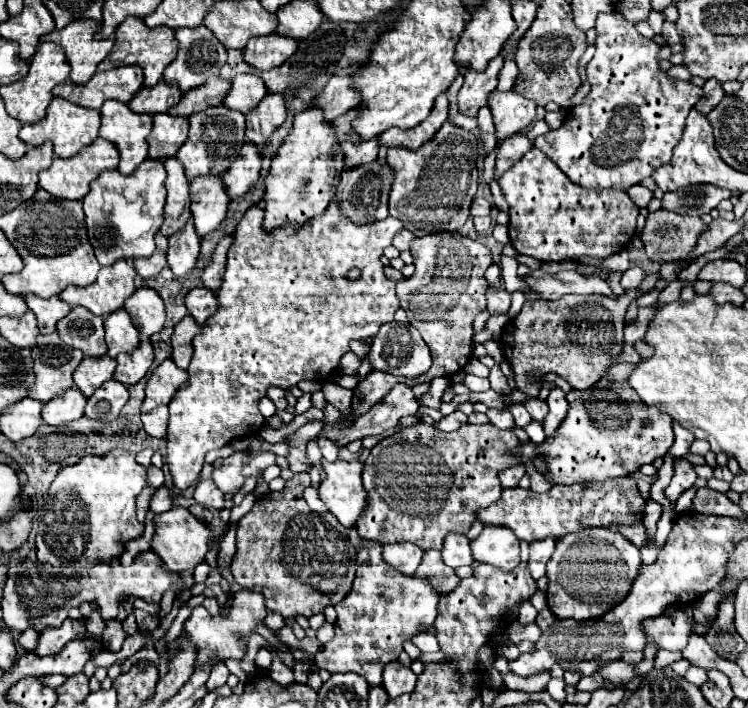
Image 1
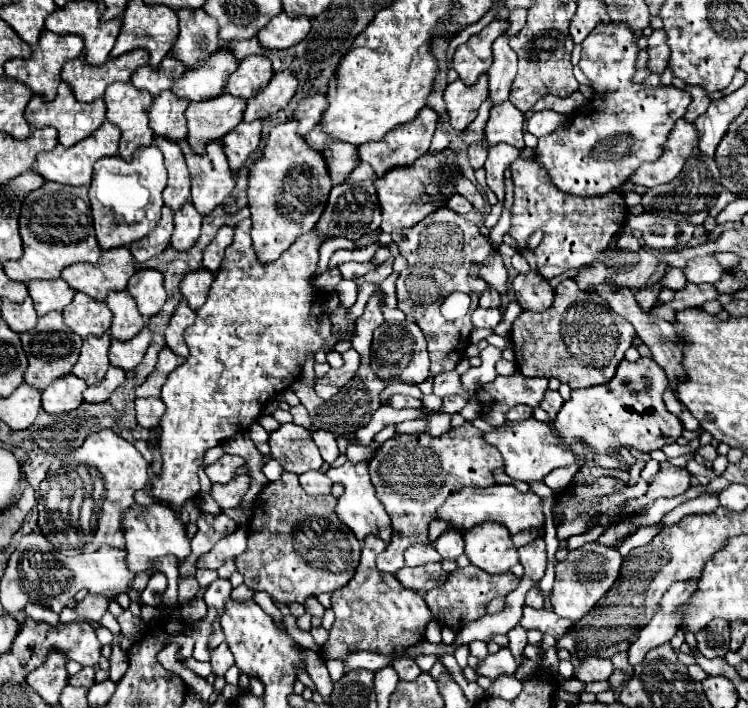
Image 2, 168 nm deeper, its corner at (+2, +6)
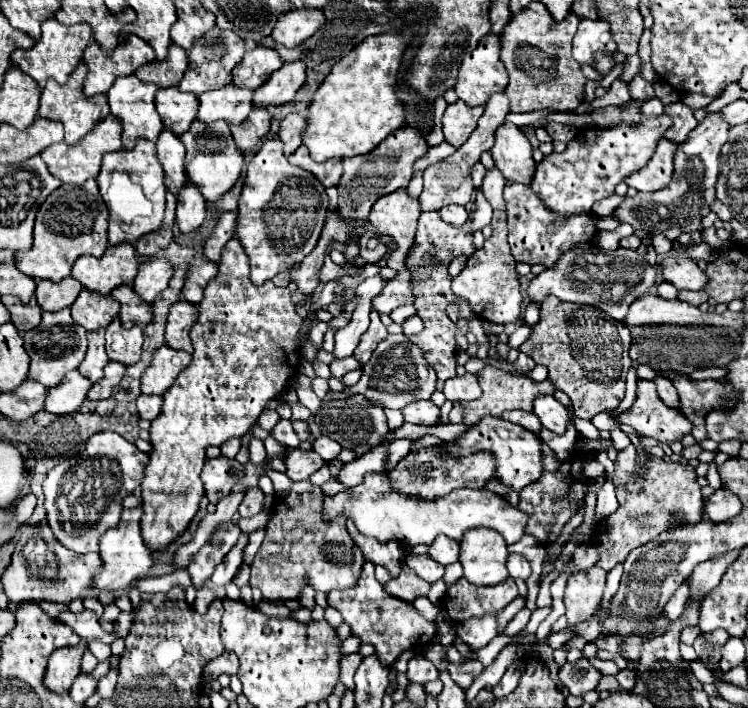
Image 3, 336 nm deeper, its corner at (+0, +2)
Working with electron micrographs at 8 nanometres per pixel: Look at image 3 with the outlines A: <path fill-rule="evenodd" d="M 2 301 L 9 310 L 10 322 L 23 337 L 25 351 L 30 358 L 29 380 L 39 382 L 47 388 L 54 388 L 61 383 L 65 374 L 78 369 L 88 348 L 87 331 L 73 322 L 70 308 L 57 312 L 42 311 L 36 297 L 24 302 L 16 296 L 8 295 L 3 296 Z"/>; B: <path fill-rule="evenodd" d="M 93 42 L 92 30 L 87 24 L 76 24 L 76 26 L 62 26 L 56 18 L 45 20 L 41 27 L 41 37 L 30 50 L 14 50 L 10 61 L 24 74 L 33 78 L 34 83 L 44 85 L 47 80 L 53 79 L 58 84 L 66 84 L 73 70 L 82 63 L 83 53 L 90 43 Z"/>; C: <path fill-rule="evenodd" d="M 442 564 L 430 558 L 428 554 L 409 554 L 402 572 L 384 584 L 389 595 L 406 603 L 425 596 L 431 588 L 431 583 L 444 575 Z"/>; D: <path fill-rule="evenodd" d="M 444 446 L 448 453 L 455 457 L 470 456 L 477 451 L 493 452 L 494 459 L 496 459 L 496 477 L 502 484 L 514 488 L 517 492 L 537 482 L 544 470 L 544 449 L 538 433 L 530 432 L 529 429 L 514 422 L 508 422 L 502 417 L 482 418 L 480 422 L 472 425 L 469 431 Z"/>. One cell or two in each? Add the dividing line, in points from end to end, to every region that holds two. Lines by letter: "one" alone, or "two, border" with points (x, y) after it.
A: two, border (42, 311), (37, 325), (21, 334)
B: one
C: two, border (404, 566), (412, 569), (430, 583)
D: one

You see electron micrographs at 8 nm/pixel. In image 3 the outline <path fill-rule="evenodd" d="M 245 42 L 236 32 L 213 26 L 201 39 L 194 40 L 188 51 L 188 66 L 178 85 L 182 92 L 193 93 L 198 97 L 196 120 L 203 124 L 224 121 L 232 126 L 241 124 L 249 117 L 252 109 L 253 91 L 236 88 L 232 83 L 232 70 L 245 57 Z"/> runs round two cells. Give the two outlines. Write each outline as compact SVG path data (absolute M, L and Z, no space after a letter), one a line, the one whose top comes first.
M213 26L201 39L194 40L193 48L188 51L188 66L178 85L179 90L199 97L204 92L229 86L232 83L232 70L241 63L245 53L245 42L236 32Z
M233 83L204 92L198 97L196 120L203 124L224 121L232 126L241 124L252 109L253 91L236 88Z

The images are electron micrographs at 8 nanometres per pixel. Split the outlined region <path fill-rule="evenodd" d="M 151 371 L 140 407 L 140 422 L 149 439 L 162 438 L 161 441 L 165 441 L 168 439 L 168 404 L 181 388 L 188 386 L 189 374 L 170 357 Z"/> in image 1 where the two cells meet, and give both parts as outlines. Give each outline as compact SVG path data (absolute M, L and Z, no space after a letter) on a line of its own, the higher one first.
M166 357L157 367L151 368L151 371L152 374L144 389L145 399L140 407L140 413L148 413L160 406L168 405L181 388L188 386L187 370L179 368L170 357Z
M168 405L158 407L148 413L140 413L140 422L145 429L149 439L162 438L161 441L168 439Z

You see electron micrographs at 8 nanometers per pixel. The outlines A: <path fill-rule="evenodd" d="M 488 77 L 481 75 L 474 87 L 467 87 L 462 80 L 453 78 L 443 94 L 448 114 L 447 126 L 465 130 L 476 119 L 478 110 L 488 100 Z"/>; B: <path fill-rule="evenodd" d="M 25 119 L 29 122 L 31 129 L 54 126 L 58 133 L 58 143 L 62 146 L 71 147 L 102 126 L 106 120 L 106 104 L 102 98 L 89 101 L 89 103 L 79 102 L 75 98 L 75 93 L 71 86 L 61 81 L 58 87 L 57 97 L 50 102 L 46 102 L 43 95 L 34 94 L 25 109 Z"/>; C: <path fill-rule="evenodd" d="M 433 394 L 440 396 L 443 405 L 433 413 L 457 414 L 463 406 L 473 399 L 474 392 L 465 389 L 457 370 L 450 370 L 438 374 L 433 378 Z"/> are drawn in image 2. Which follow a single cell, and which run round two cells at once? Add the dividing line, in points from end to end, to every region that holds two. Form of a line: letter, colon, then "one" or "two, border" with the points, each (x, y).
A: one
B: one
C: two, border (442, 398), (449, 394), (458, 394), (466, 402)

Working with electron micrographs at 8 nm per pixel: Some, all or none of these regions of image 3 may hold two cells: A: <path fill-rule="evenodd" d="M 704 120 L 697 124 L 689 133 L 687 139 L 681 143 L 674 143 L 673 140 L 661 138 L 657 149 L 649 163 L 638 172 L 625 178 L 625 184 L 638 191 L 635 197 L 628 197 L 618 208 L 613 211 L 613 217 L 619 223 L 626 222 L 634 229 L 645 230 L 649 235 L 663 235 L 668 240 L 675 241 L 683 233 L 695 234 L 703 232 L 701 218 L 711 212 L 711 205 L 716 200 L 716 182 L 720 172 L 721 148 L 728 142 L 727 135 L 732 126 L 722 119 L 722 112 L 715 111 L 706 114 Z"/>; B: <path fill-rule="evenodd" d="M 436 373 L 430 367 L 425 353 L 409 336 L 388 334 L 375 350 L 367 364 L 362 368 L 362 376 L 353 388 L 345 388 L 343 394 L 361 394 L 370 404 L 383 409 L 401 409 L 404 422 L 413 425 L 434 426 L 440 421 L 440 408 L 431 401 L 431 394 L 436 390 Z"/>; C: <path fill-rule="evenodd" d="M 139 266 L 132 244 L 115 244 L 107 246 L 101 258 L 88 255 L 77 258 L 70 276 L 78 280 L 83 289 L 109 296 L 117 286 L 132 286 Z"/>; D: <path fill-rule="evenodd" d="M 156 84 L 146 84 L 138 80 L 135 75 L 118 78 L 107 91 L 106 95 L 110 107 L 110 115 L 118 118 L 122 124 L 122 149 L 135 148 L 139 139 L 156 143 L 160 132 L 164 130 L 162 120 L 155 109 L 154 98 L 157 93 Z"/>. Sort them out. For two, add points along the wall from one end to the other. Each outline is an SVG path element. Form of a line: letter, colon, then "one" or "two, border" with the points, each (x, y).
A: two, border (680, 145), (674, 153), (672, 179), (668, 184), (658, 190), (638, 192)
B: two, border (430, 399), (415, 399), (401, 409)
C: one
D: one

